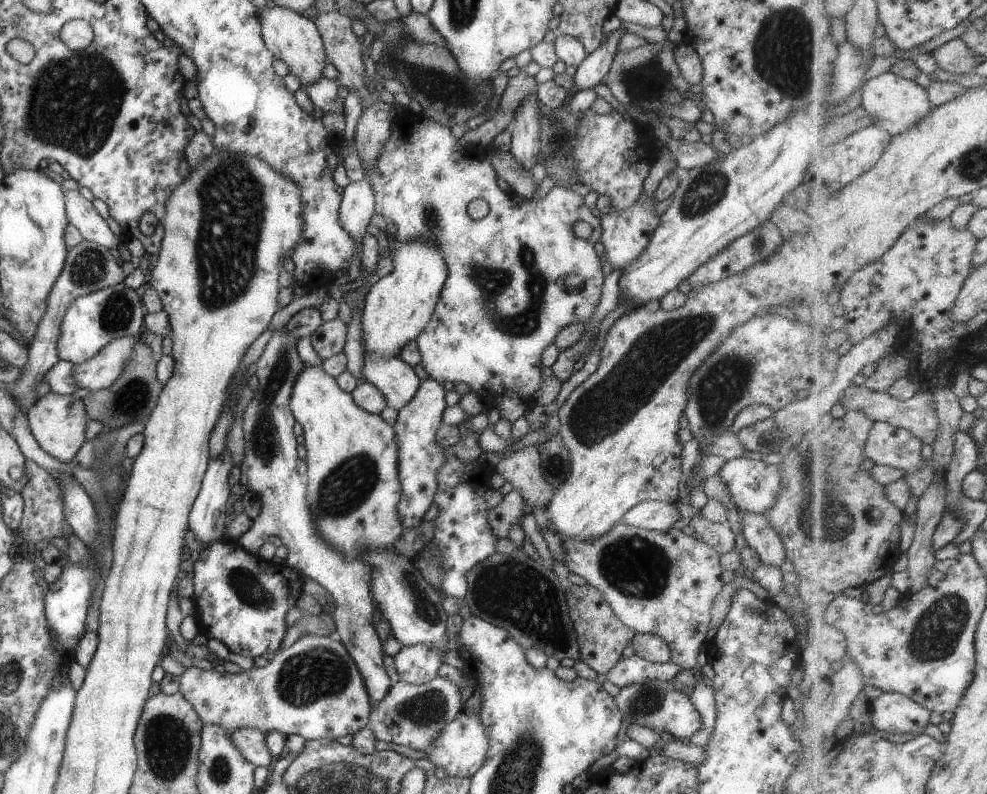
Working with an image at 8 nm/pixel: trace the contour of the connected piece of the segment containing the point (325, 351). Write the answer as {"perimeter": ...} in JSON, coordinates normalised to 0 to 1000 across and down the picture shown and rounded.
{"perimeter":[[[341,398],[326,408],[312,424],[315,437],[325,455],[348,442],[351,409]]]}

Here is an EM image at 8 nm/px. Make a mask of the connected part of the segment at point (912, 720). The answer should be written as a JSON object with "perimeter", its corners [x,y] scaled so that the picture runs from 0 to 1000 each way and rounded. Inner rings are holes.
{"perimeter":[[[909,872],[895,873],[882,887],[882,912],[897,923],[935,924],[943,909],[943,897]]]}

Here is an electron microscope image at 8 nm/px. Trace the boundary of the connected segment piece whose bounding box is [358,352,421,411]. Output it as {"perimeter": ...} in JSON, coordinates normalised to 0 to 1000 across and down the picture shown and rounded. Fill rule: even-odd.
{"perimeter":[[[368,446],[368,461],[364,480],[372,480],[386,494],[391,513],[399,516],[406,516],[422,494],[427,479],[412,458],[409,458],[403,450],[378,448]]]}

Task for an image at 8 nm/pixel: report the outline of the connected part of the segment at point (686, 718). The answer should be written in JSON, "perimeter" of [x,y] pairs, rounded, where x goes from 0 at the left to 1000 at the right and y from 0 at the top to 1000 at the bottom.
{"perimeter":[[[653,856],[649,861],[637,861],[620,879],[629,897],[630,907],[637,907],[638,913],[655,914],[661,921],[674,922],[676,928],[694,935],[710,917],[709,901],[700,887],[698,875],[685,869],[681,858]]]}

